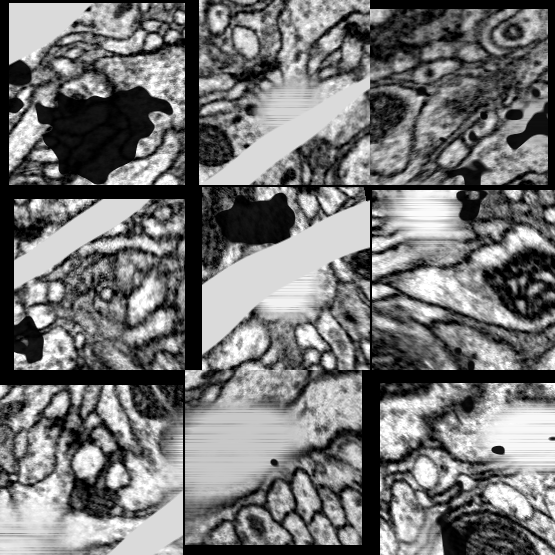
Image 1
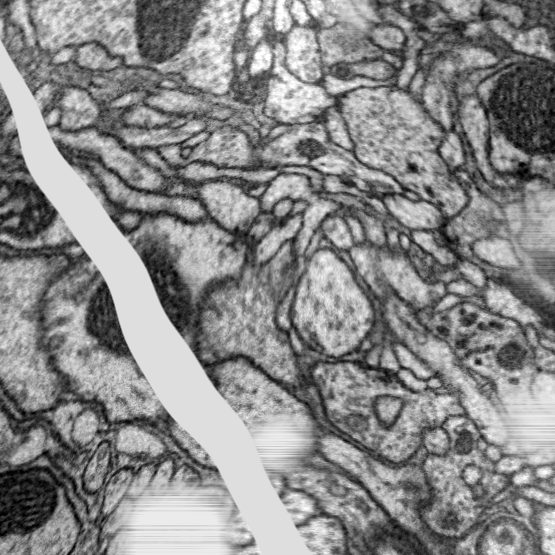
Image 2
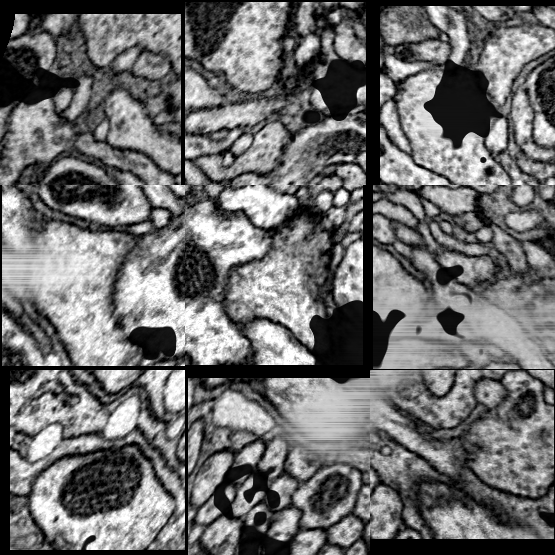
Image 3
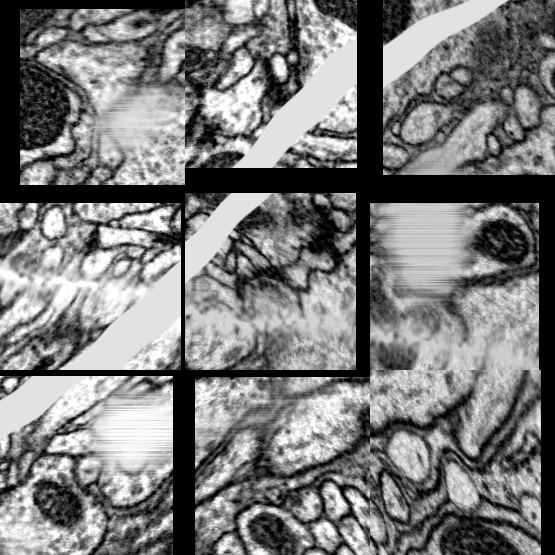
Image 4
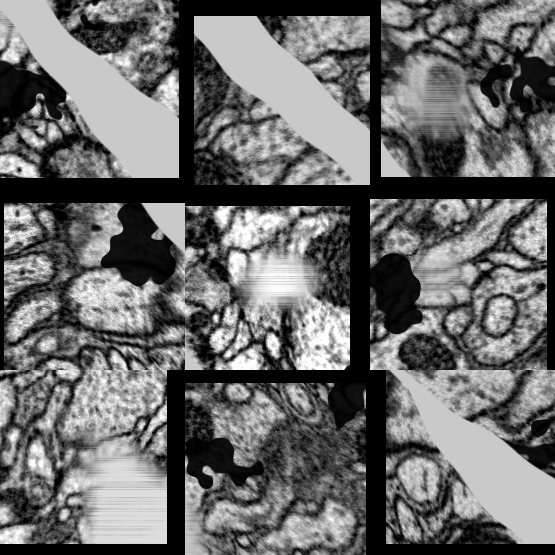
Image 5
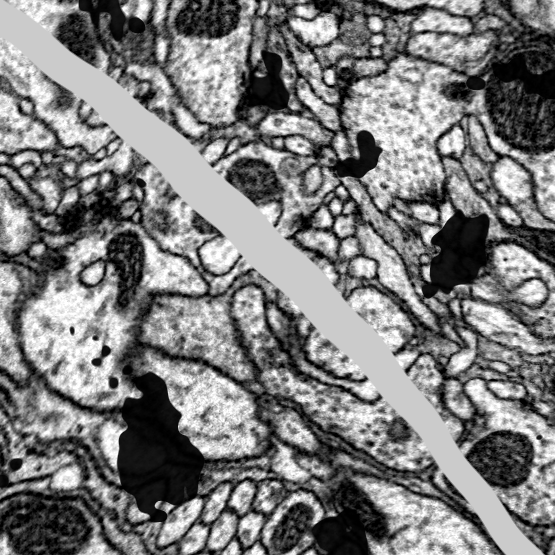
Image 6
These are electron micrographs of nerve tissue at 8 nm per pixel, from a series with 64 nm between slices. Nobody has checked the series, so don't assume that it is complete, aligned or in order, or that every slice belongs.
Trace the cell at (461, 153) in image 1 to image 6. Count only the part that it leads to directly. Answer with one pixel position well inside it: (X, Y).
(453, 146)

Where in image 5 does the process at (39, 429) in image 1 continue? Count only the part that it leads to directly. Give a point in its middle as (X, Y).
(244, 337)

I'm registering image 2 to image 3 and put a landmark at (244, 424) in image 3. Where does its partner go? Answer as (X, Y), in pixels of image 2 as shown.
(141, 449)

